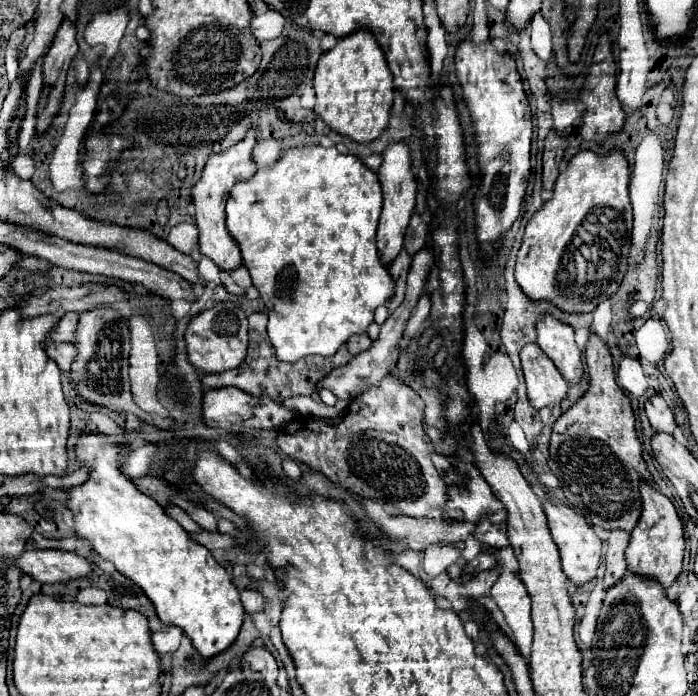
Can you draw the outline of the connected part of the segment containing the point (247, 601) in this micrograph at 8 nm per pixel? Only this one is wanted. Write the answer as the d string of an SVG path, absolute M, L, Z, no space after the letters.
M243 589L241 591L241 603L243 603L245 613L249 617L253 617L257 613L263 613L263 609L265 609L265 597L255 589Z

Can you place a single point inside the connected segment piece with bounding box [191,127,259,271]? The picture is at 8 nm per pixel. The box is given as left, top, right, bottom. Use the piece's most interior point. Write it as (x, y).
(222, 170)

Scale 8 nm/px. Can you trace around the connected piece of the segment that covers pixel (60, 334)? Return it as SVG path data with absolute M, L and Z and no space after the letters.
M65 313L59 321L59 327L55 329L53 341L75 341L75 331L79 323L79 313Z

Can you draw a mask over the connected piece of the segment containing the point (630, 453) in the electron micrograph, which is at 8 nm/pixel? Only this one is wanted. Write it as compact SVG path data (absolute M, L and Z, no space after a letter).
M591 333L585 347L589 389L555 423L549 447L549 467L559 479L559 497L593 525L631 531L641 513L639 479L651 479L641 457L635 417L629 397L615 383L607 343Z

